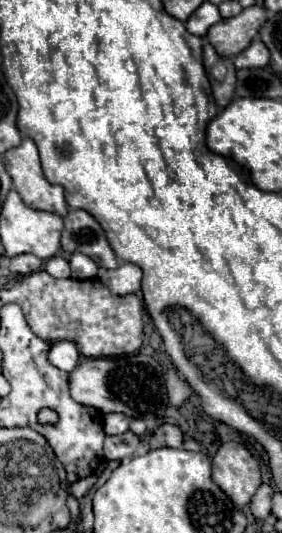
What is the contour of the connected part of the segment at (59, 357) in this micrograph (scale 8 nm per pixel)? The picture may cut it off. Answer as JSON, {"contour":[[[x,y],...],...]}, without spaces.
{"contour":[[[67,340],[55,342],[49,348],[49,362],[63,372],[71,372],[71,368],[79,364],[79,352],[73,342],[67,342]]]}

